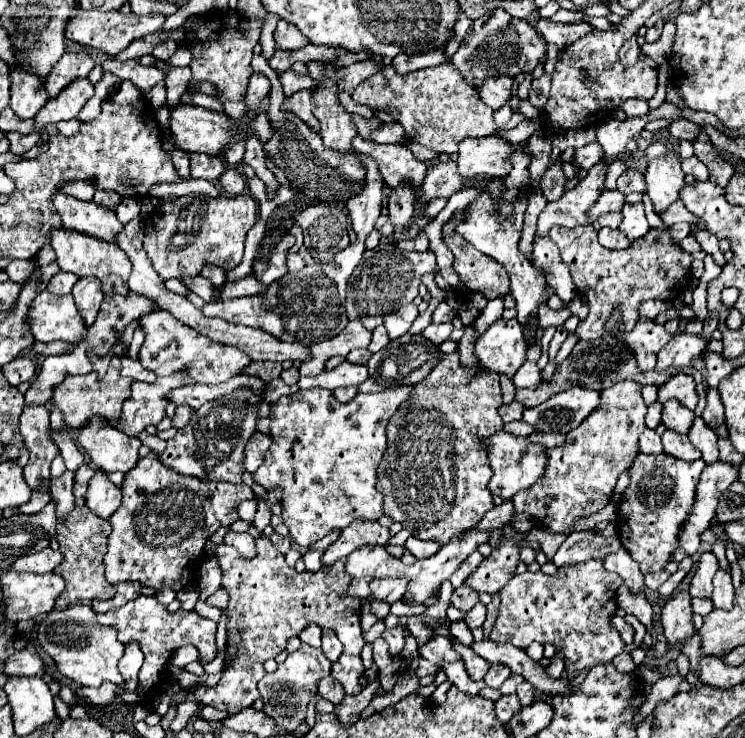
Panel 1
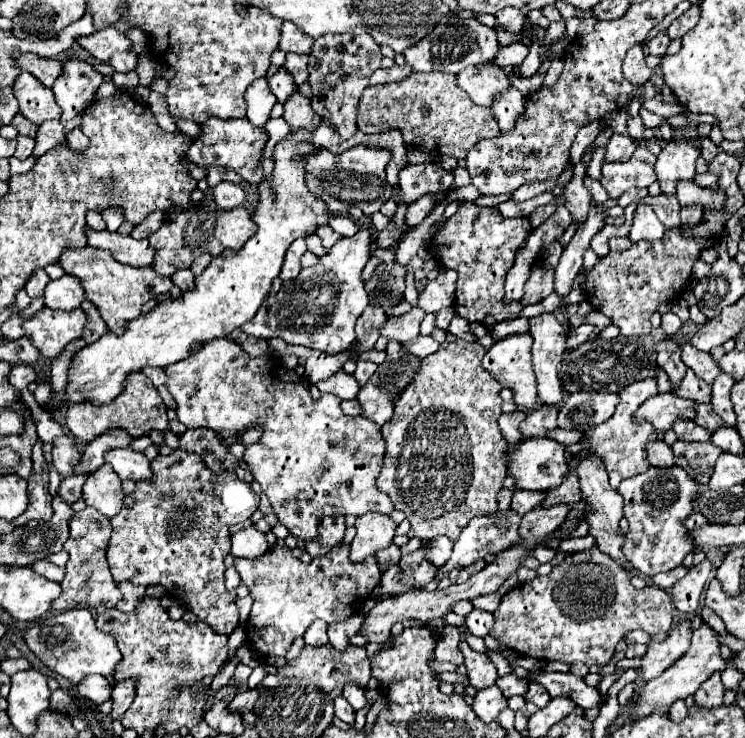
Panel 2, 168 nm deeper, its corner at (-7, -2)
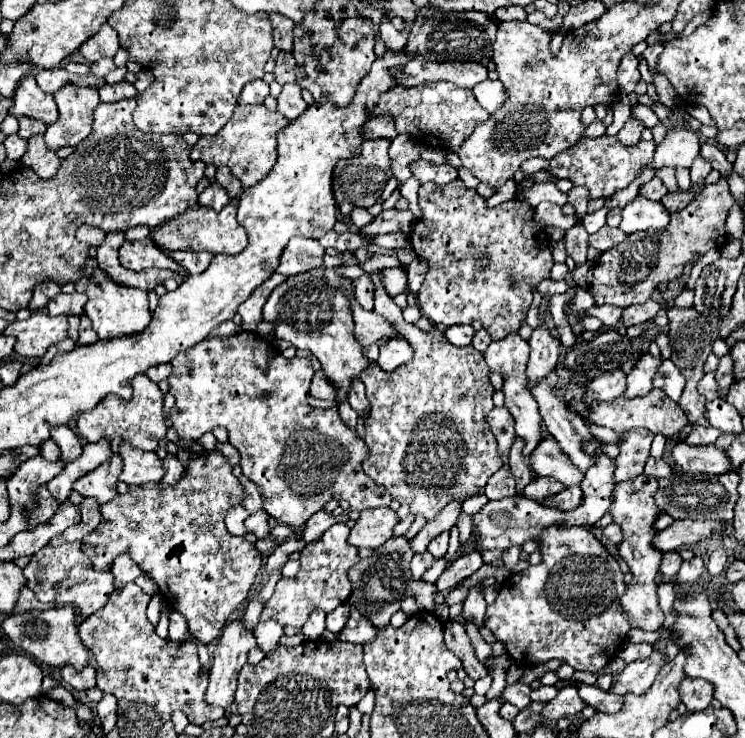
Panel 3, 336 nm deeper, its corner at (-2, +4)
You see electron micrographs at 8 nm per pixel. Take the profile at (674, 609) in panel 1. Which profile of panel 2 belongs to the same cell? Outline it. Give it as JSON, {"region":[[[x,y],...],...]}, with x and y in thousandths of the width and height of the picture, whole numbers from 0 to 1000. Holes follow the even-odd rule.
{"region":[[[911,841],[911,847],[901,852],[898,863],[890,871],[871,874],[871,882],[860,896],[863,923],[874,923],[885,912],[890,912],[895,904],[901,904],[901,898],[906,898],[922,882],[925,871],[928,871],[925,841]]]}

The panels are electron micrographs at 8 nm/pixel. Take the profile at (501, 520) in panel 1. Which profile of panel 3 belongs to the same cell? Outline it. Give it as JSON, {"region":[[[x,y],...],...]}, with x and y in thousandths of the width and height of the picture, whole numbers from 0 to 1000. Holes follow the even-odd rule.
{"region":[[[728,646],[728,649],[717,649],[711,657],[706,657],[701,671],[714,676],[714,679],[728,679],[728,676],[733,676],[738,671],[752,668],[754,663],[757,663],[754,654],[749,654],[749,652],[738,649],[738,646]]]}

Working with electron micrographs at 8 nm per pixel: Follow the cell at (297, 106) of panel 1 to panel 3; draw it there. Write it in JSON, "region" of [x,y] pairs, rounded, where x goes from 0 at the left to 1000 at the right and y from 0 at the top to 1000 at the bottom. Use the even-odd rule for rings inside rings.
{"region":[[[387,112],[379,118],[379,126],[373,131],[373,150],[387,161],[395,164],[400,161],[408,150],[413,148],[413,140],[403,129],[403,115]]]}

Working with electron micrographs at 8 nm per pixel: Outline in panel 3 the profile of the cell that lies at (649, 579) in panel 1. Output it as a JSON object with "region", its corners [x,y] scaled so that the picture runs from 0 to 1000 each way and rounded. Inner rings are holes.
{"region":[[[897,747],[897,749],[891,752],[889,768],[886,768],[889,785],[894,785],[894,787],[905,785],[905,779],[907,779],[910,771],[913,771],[913,766],[915,766],[915,755],[913,755],[907,747]]]}

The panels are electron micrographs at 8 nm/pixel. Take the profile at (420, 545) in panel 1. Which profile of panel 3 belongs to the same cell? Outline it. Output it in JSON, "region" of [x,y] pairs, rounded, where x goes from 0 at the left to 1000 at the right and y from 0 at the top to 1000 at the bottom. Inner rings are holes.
{"region":[[[596,720],[596,722],[591,722],[588,728],[583,728],[583,730],[577,733],[574,747],[577,747],[585,757],[599,752],[599,744],[601,744],[601,728],[604,728],[604,722],[601,722],[601,720]]]}

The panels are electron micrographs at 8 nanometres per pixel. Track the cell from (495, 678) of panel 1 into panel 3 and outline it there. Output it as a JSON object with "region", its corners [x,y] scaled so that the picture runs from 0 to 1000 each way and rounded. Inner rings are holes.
{"region":[[[687,925],[687,928],[679,928],[677,936],[674,936],[674,944],[679,950],[685,950],[687,955],[693,955],[695,961],[703,961],[709,953],[711,953],[711,928],[706,925]]]}

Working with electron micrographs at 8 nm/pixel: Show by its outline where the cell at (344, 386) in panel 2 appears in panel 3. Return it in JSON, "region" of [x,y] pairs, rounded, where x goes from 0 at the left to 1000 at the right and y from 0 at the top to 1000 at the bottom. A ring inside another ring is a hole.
{"region":[[[427,500],[421,505],[421,511],[419,511],[416,535],[427,538],[427,541],[446,541],[446,543],[451,543],[451,538],[448,538],[448,522],[443,522],[443,514],[438,511],[438,505],[432,505],[432,500]]]}

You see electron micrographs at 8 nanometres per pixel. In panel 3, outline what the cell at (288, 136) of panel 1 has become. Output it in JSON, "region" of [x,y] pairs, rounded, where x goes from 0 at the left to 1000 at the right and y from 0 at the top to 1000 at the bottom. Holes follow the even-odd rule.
{"region":[[[489,188],[486,205],[481,213],[454,218],[454,224],[448,226],[448,245],[446,245],[451,275],[470,272],[478,280],[497,280],[510,272],[510,264],[513,264],[521,243],[526,240],[521,199],[523,199],[523,191],[518,191],[518,188]]]}

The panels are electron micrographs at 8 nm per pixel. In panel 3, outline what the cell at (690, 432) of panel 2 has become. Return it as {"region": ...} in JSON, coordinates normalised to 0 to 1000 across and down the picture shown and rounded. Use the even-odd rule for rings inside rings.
{"region":[[[929,576],[926,589],[921,592],[921,600],[926,603],[950,603],[958,600],[964,595],[966,584],[958,579],[940,579],[940,576]]]}

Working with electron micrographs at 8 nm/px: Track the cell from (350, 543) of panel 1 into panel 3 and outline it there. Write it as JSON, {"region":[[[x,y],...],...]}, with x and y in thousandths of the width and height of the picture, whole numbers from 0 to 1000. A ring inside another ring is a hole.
{"region":[[[521,687],[489,690],[483,692],[478,711],[472,714],[467,733],[475,741],[507,744],[526,728],[526,717],[534,706],[534,698]]]}

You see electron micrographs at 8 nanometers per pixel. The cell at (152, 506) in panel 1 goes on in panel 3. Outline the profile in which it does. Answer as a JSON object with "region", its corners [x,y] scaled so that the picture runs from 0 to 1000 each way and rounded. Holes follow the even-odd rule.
{"region":[[[274,611],[266,622],[252,625],[244,649],[234,660],[217,652],[209,660],[177,660],[169,671],[156,671],[150,679],[140,682],[134,687],[134,711],[110,730],[110,744],[132,774],[148,774],[153,757],[172,749],[174,757],[212,790],[223,817],[250,836],[255,860],[271,871],[285,871],[295,863],[309,831],[333,809],[352,768],[352,755],[341,747],[338,736],[309,725],[301,711],[303,692],[328,676],[328,665],[309,668],[298,663],[298,657],[322,657],[322,652],[311,644],[311,633],[295,611]]]}

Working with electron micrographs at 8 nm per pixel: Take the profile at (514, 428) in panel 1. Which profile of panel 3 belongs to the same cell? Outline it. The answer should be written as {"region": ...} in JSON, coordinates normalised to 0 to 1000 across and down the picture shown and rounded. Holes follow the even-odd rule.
{"region":[[[787,572],[787,576],[796,592],[803,593],[812,600],[830,602],[832,599],[830,588],[823,583],[813,579],[799,577],[791,572]]]}

